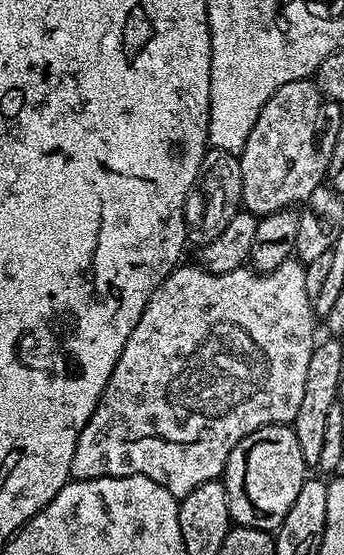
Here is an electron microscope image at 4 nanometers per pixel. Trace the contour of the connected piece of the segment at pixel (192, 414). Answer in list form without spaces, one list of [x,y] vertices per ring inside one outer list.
[[[293,258],[282,262],[278,270],[269,272],[257,272],[248,266],[241,266],[229,272],[207,272],[202,266],[195,267],[177,266],[153,287],[150,302],[146,310],[142,310],[142,318],[138,318],[138,326],[134,326],[130,338],[126,338],[126,346],[110,374],[106,390],[101,394],[90,422],[86,422],[78,438],[78,446],[74,450],[72,459],[71,479],[93,480],[103,476],[145,476],[158,482],[158,486],[166,486],[166,490],[170,490],[172,496],[182,498],[190,494],[190,490],[206,482],[220,480],[223,477],[226,462],[230,458],[230,450],[234,450],[234,446],[238,446],[238,442],[246,438],[246,434],[254,434],[254,430],[267,424],[291,425],[298,414],[298,406],[302,402],[302,393],[306,386],[306,370],[310,363],[310,354],[318,343],[316,336],[318,317],[314,311],[314,297],[306,294],[304,265]]]

